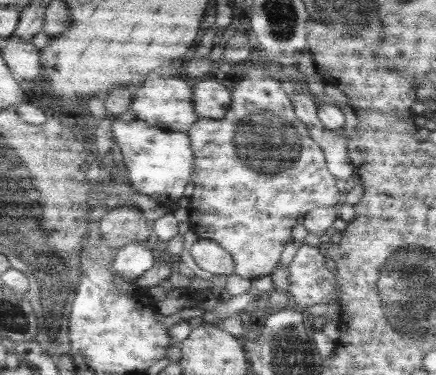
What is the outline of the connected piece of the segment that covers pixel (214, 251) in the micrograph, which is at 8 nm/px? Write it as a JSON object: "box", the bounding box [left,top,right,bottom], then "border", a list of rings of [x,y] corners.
{"box":[189,239,234,276],"border":[[[197,239],[189,248],[189,254],[205,272],[226,276],[234,274],[232,256],[212,240]]]}

